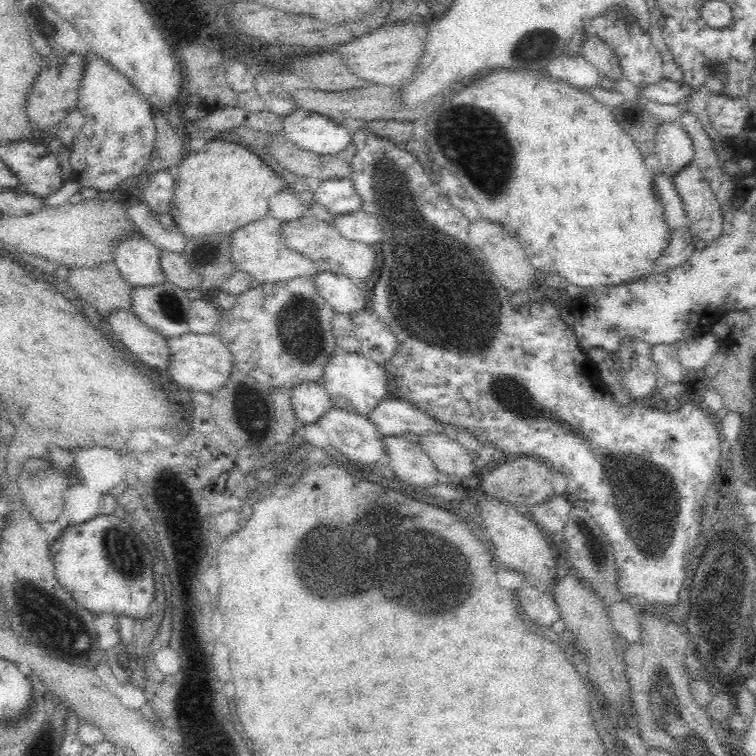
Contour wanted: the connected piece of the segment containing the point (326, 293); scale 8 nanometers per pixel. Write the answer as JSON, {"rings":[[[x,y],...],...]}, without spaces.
{"rings":[[[320,271],[312,277],[316,292],[335,310],[342,314],[352,314],[368,306],[368,296],[358,288],[358,282],[343,274]]]}

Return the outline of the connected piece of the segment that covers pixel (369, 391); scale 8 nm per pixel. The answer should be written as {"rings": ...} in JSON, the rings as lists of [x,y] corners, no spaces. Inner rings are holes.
{"rings":[[[337,349],[326,361],[320,383],[330,395],[334,406],[354,412],[360,416],[365,416],[374,406],[376,406],[376,404],[378,404],[378,402],[393,394],[391,380],[387,378],[387,371],[383,365],[372,362],[372,360],[366,358],[360,352],[350,352],[341,349]]]}

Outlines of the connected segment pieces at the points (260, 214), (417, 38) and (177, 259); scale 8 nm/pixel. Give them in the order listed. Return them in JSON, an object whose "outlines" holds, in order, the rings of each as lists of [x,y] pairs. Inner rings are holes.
{"outlines":[[[[237,137],[230,142],[212,140],[204,146],[204,150],[192,152],[186,160],[182,159],[178,168],[178,180],[175,181],[175,192],[171,199],[170,216],[187,240],[216,234],[231,235],[240,230],[240,226],[258,222],[268,216],[269,199],[272,195],[294,187],[286,184],[290,181],[281,176],[272,163],[263,161],[248,148],[246,137],[241,139]]],[[[419,18],[399,23],[388,23],[380,30],[360,36],[354,42],[338,46],[338,54],[344,58],[344,64],[362,80],[384,86],[400,87],[412,78],[416,64],[420,64],[422,46],[426,39],[427,23]]],[[[161,251],[160,265],[166,280],[180,288],[195,294],[203,285],[202,276],[186,263],[180,253]]]]}

